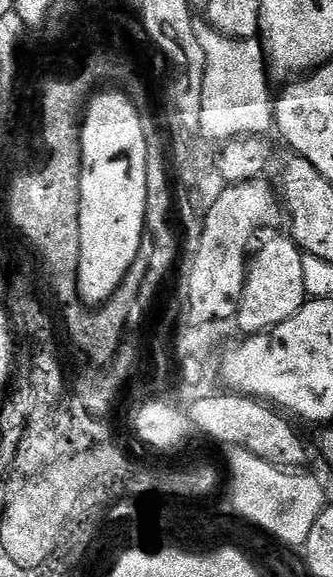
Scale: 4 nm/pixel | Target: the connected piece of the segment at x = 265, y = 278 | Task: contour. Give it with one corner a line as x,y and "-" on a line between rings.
292,237
273,238
270,242
265,242
261,246
261,251
252,255
249,264
249,277
246,279
245,295
242,296
237,307
236,325
241,325
242,335
252,336
254,334
264,334
275,329
283,320
295,316
299,308
304,306
307,295
303,280
303,251

